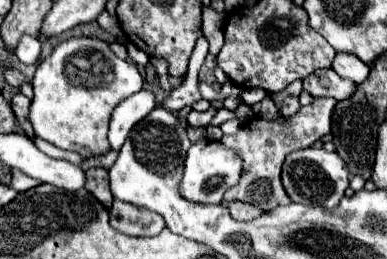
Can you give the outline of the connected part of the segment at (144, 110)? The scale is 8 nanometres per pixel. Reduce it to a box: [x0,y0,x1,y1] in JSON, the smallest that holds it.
[108,90,156,150]

